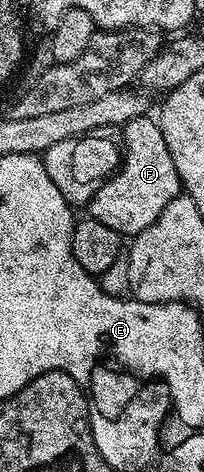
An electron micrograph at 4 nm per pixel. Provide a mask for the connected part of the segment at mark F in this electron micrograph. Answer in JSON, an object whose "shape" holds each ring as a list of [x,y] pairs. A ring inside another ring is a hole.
{"shape":[[[144,116],[129,120],[121,130],[121,165],[106,182],[101,189],[91,197],[85,210],[90,217],[101,220],[108,228],[113,228],[113,232],[124,236],[134,236],[145,228],[149,228],[165,212],[165,208],[180,197],[181,183],[179,173],[173,164],[173,156],[169,156],[169,144],[165,144],[165,136],[161,132],[158,121],[154,117]]]}

